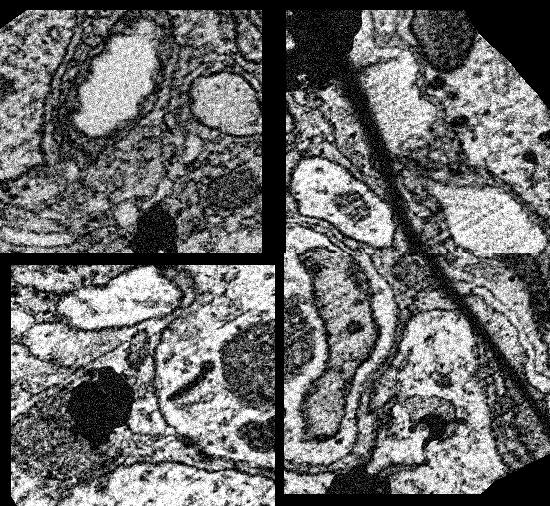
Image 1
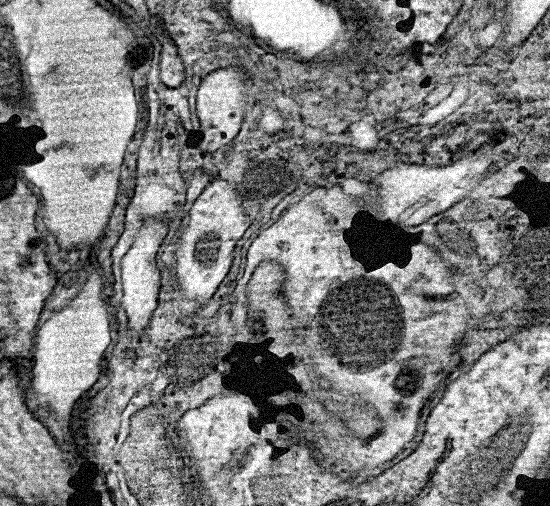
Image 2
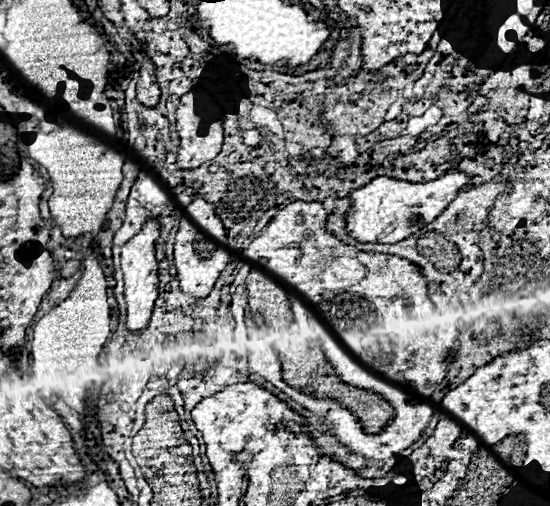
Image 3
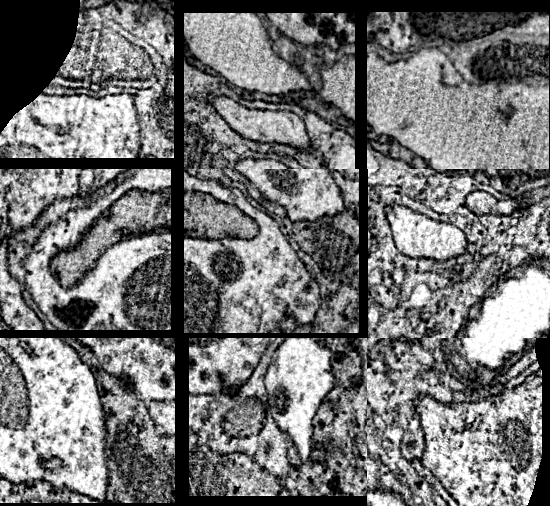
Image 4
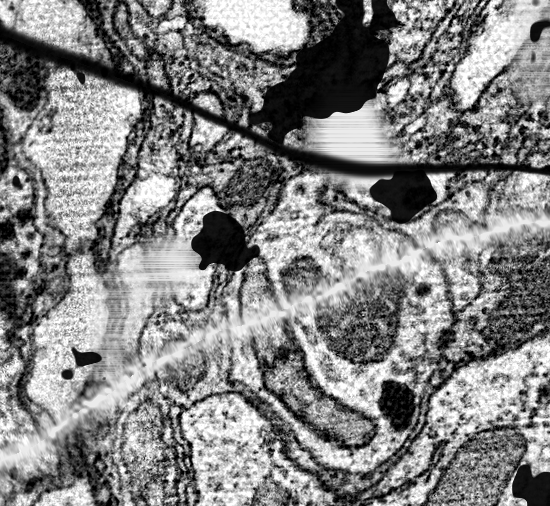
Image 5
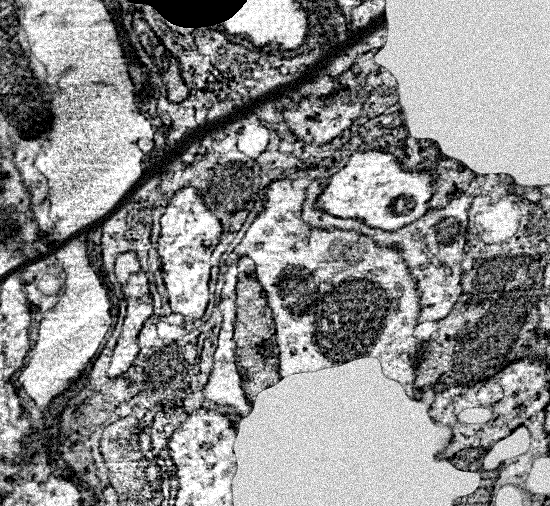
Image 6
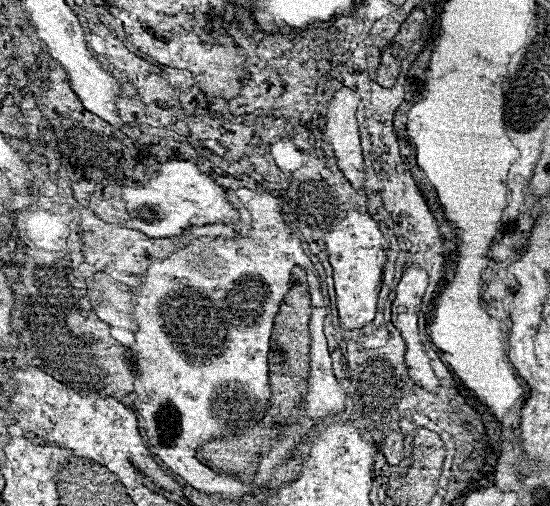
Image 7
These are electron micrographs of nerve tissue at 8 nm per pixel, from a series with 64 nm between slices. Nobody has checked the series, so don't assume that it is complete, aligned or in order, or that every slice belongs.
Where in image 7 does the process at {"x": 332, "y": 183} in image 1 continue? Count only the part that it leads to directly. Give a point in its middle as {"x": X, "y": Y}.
{"x": 356, "y": 248}

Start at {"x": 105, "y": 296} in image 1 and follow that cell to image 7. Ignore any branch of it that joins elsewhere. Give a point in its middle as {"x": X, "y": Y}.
{"x": 180, "y": 197}

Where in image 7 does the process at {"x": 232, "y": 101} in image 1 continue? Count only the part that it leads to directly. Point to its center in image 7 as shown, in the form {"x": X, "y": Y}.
{"x": 342, "y": 129}

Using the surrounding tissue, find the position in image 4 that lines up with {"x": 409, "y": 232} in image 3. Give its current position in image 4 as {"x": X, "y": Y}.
{"x": 270, "y": 397}

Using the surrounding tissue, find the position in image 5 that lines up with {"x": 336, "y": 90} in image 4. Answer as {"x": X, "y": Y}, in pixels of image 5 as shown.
{"x": 83, "y": 224}

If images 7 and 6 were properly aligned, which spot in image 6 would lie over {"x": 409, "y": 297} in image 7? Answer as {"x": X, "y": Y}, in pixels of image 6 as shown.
{"x": 134, "y": 287}

